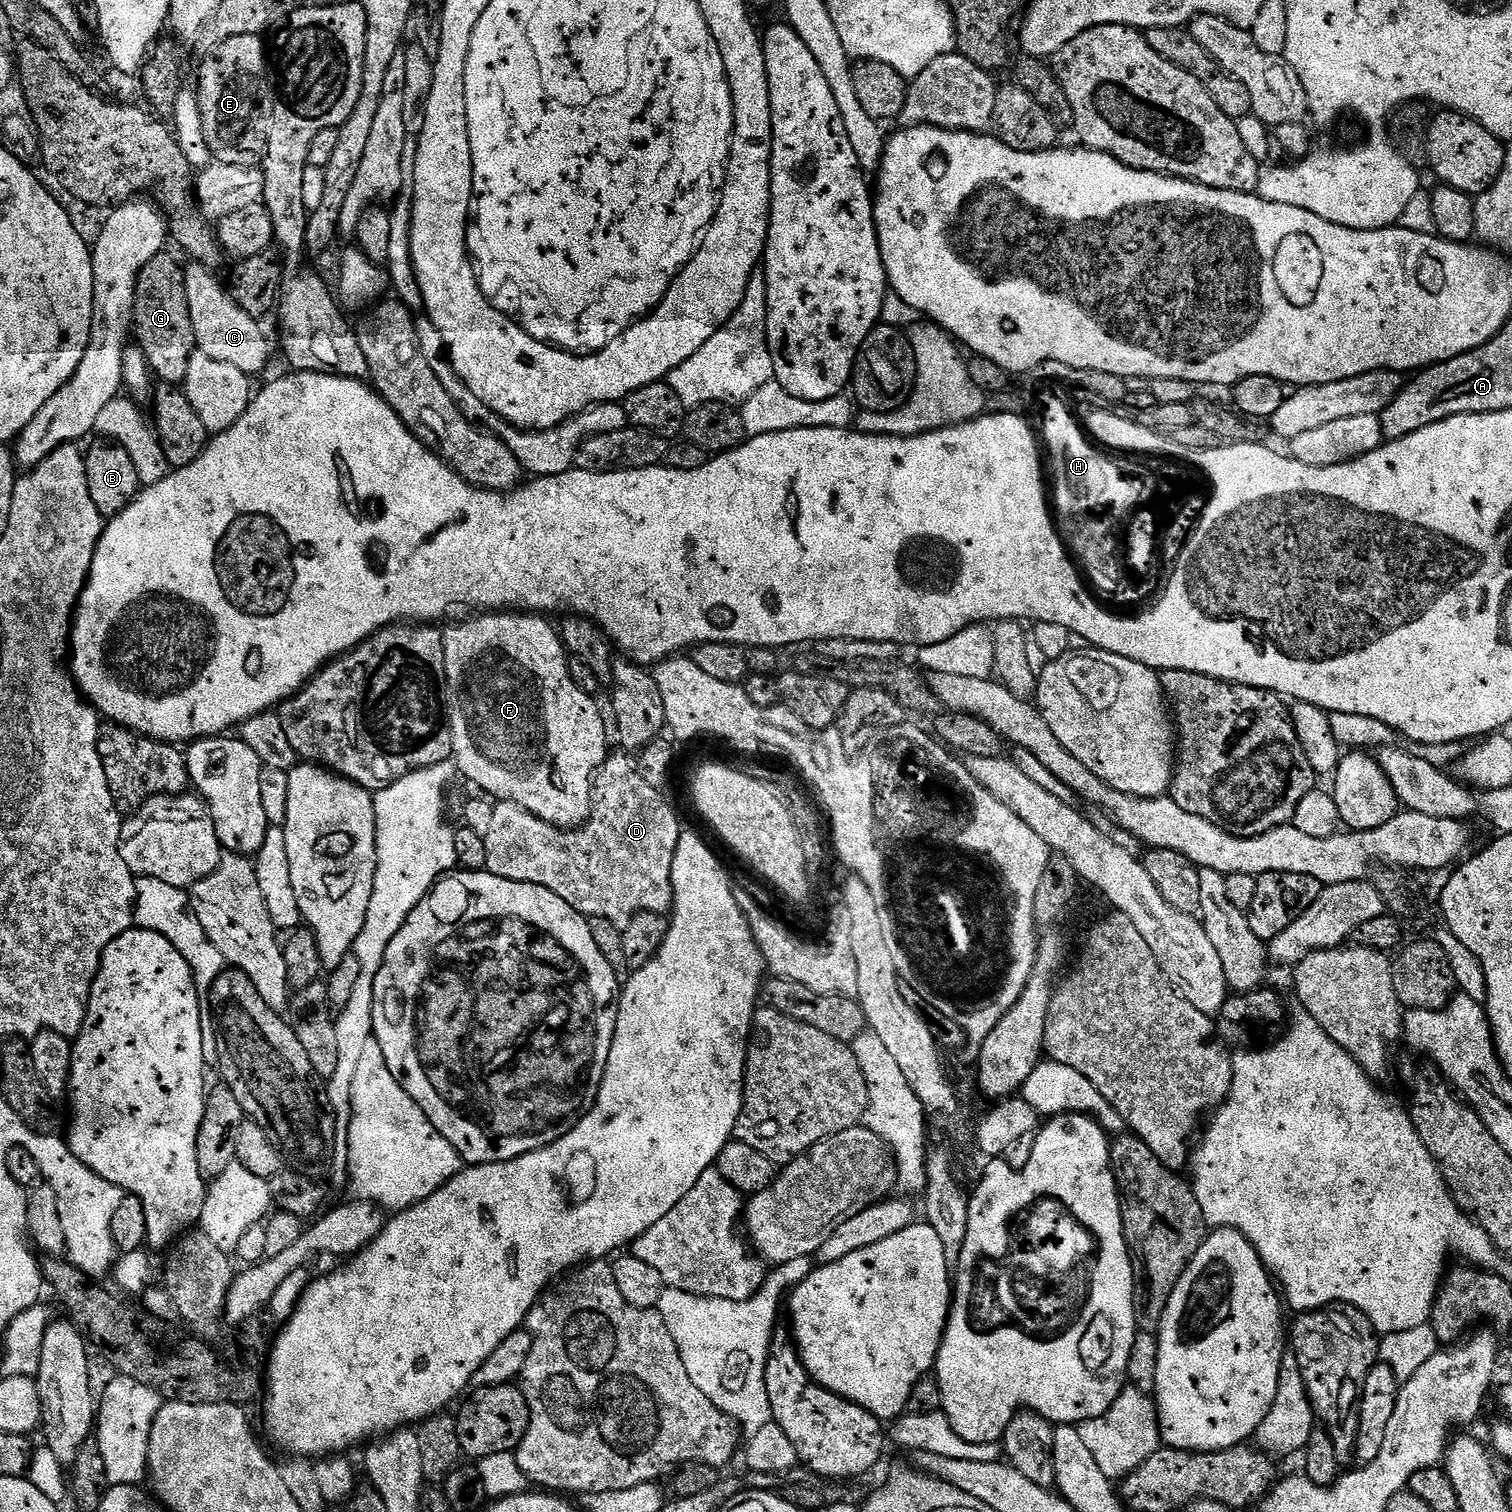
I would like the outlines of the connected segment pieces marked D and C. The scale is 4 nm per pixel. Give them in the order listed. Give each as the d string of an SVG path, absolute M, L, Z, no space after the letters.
M616 750L609 755L604 761L604 765L600 767L596 774L594 787L592 789L592 814L589 816L585 824L581 824L578 828L559 828L550 822L546 822L542 818L538 818L534 814L527 812L522 806L518 806L509 800L502 800L496 804L494 810L494 819L492 819L490 830L485 834L486 842L486 869L492 872L498 878L506 878L514 882L522 882L523 884L537 884L546 890L550 890L554 894L558 894L558 898L562 898L570 906L574 906L574 910L578 910L583 916L609 919L614 926L623 930L635 915L642 911L652 911L667 913L672 907L672 867L674 866L674 850L678 846L678 838L682 831L680 820L676 817L676 812L670 805L664 801L665 793L661 789L650 786L650 782L646 782L642 778L637 761L632 760L627 751Z
M192 262L184 268L184 281L186 282L186 302L190 302L190 322L194 322L194 338L199 352L214 358L217 362L226 362L230 366L238 366L249 378L256 375L268 364L268 340L260 329L261 321L257 317L246 314L232 300L229 289L224 288L215 280L213 269L204 268L201 264Z

